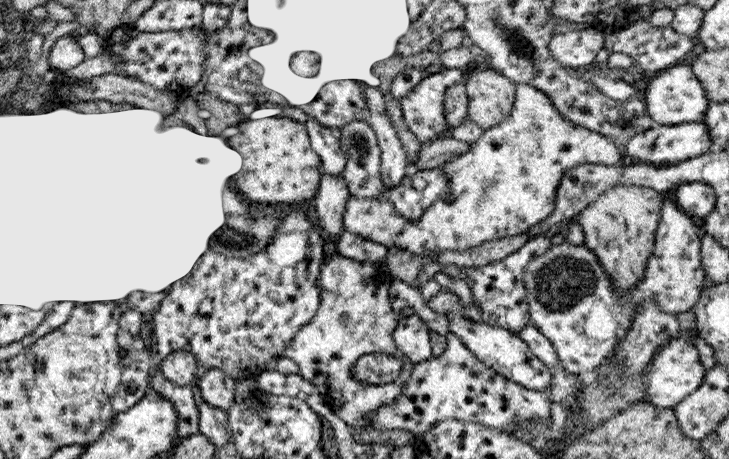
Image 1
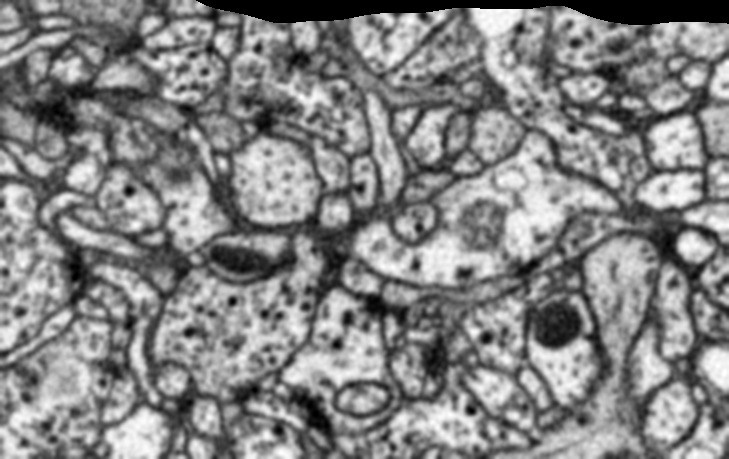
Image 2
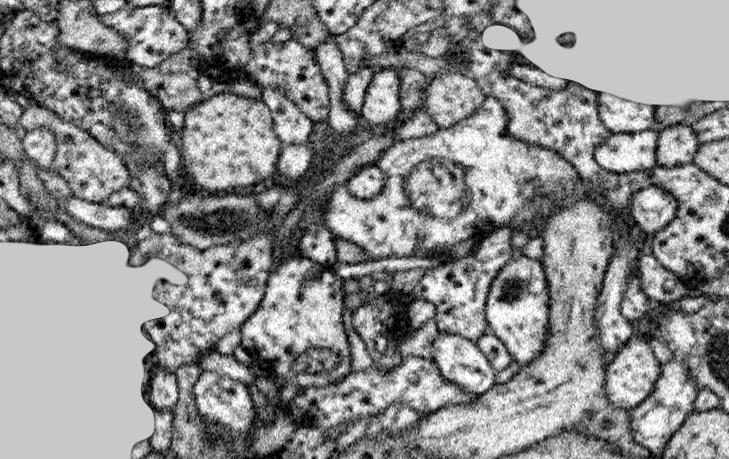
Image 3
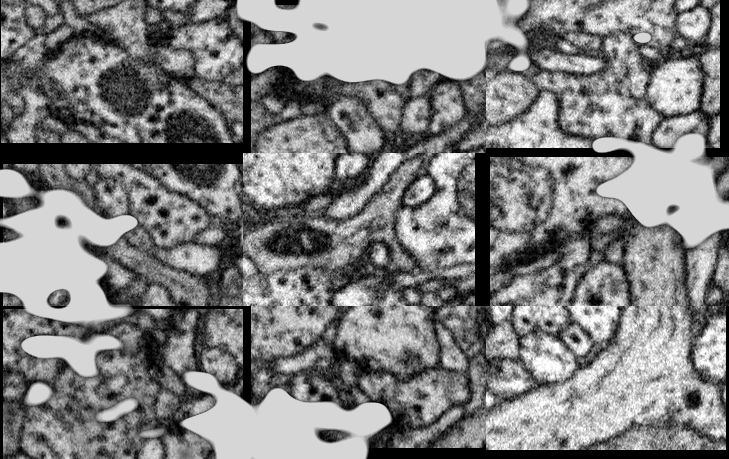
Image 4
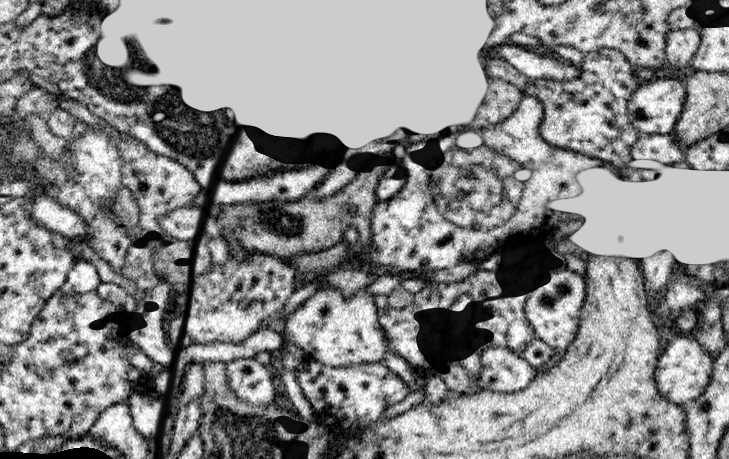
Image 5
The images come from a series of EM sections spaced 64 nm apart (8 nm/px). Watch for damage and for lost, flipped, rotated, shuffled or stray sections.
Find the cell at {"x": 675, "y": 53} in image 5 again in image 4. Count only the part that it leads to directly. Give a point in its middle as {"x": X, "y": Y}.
{"x": 692, "y": 25}

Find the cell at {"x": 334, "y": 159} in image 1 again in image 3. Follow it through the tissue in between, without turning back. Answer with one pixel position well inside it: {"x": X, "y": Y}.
{"x": 292, "y": 128}

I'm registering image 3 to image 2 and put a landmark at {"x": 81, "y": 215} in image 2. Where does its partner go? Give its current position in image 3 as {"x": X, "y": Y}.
{"x": 38, "y": 178}

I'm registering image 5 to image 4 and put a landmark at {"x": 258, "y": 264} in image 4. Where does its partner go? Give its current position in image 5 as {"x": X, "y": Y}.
{"x": 226, "y": 241}

